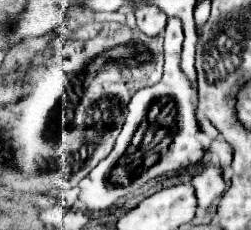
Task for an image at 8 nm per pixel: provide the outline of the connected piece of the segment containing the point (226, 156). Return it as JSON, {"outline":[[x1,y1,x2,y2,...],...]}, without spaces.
{"outline":[[215,139,212,142,212,147,218,147,215,149,217,155,219,155,219,163,223,172,226,171,232,162,233,150,231,146,221,139]]}

